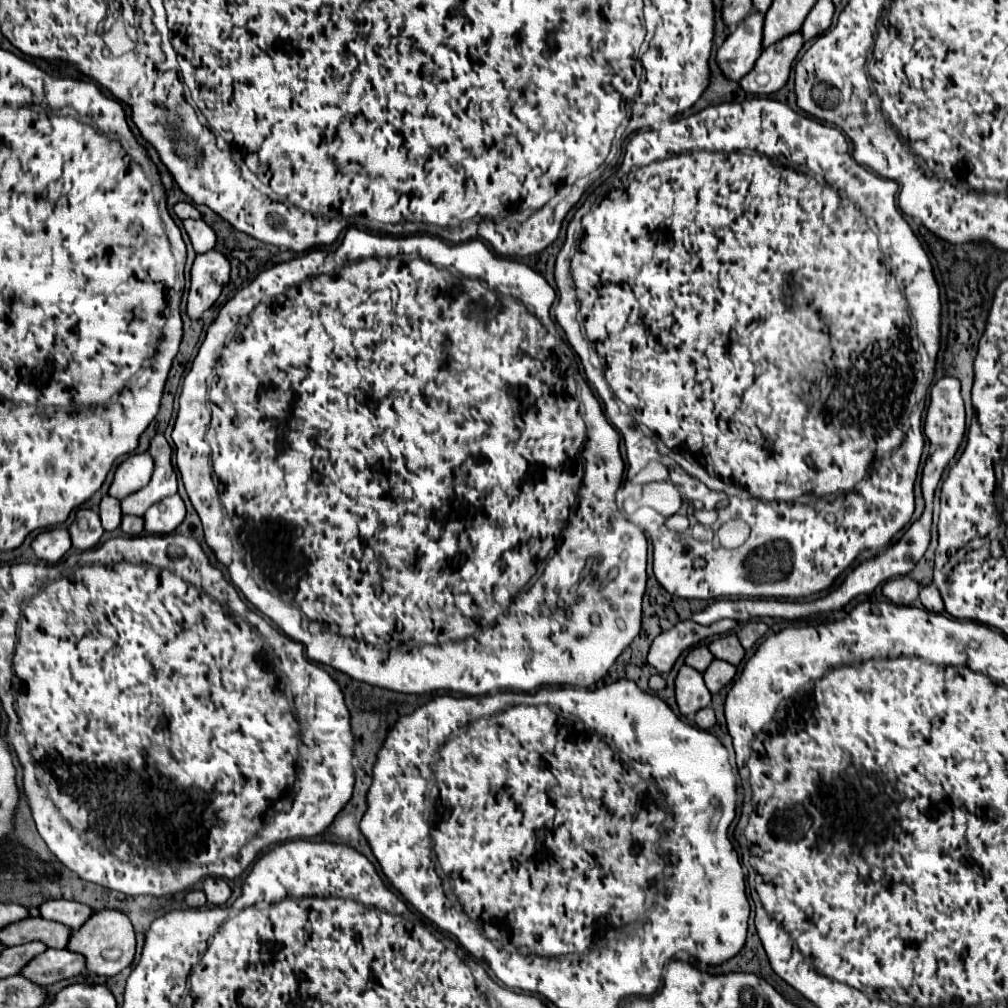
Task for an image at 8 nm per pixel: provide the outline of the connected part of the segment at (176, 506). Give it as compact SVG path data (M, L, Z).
M179 493L153 505L143 515L145 531L147 533L159 533L159 535L173 533L183 523L183 519L185 519L185 503L179 497Z

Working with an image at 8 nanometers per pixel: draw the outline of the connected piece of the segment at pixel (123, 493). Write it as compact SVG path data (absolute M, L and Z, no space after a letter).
M135 453L127 457L115 471L109 495L115 499L125 499L127 495L143 489L153 473L153 459L149 453Z

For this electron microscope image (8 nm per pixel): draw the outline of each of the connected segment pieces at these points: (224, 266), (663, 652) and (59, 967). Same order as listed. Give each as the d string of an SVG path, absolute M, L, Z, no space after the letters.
M211 249L197 255L191 269L191 287L187 297L187 315L197 321L219 299L229 281L229 261Z
M733 619L717 621L709 627L693 623L693 621L681 621L673 629L665 631L653 639L647 661L651 667L657 669L657 673L661 673L661 675L669 673L671 667L675 665L677 657L685 649L689 649L689 647L693 647L693 645L709 639L709 637L729 633L731 629L735 629L735 625L737 625L737 621L733 621Z
M47 949L33 957L19 975L37 985L51 985L61 979L69 979L85 971L85 959L65 949Z

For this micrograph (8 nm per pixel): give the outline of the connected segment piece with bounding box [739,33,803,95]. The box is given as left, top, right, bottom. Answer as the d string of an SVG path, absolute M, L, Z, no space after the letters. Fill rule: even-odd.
M793 33L783 41L775 43L773 47L767 47L759 55L749 75L745 75L739 81L739 87L749 95L769 95L779 91L781 87L787 85L791 65L801 47L803 47L801 33Z

